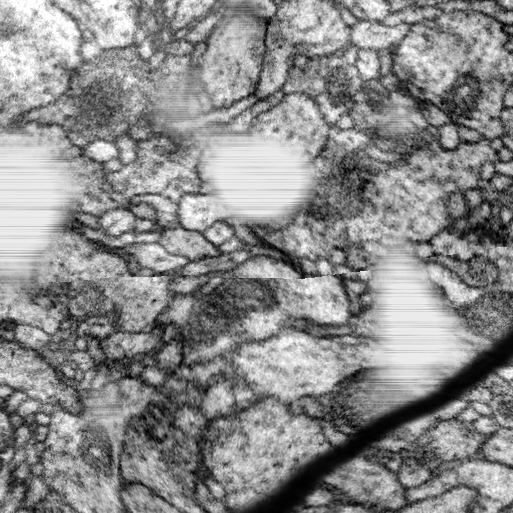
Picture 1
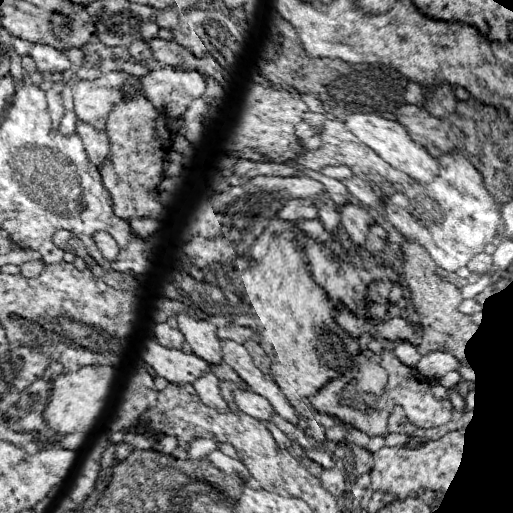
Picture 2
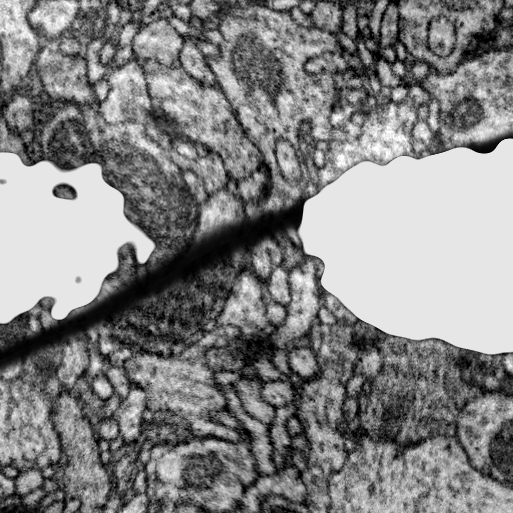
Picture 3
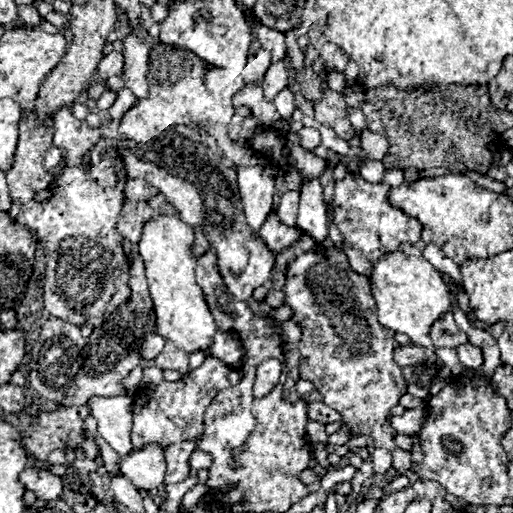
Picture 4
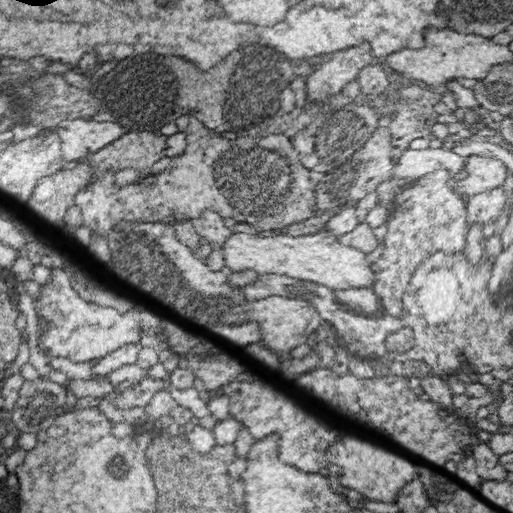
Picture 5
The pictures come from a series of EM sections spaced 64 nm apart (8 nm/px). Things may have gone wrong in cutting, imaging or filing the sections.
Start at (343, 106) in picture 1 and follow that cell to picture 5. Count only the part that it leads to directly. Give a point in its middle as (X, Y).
(414, 497)

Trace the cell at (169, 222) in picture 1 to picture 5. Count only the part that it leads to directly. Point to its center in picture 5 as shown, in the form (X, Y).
(182, 378)

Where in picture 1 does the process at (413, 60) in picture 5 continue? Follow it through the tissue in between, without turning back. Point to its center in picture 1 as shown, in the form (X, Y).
(500, 485)

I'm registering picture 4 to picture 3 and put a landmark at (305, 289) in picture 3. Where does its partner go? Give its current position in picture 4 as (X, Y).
(315, 205)

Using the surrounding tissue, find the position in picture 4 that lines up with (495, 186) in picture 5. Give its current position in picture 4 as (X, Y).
(162, 481)

